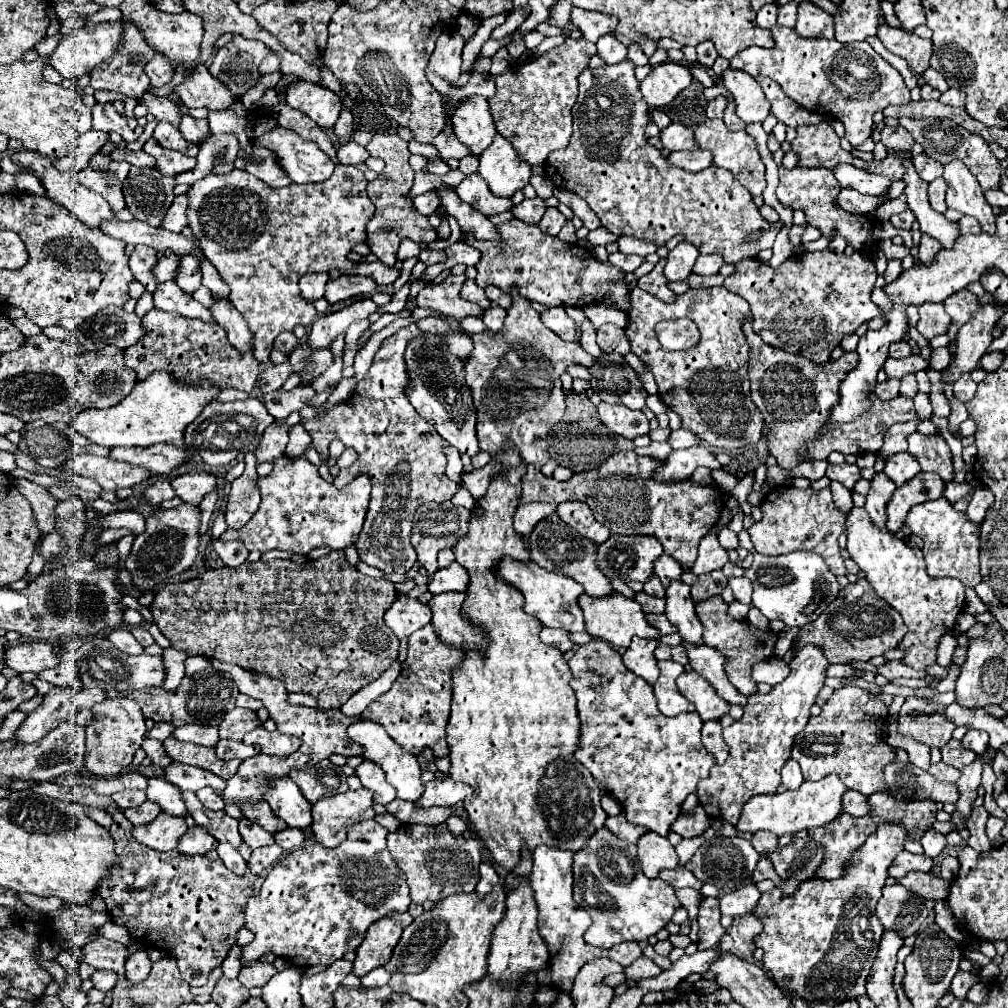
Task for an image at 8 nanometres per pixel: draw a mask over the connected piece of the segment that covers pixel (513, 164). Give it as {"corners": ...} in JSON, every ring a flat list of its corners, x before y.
{"corners":[[498,133,493,144,481,152,477,172,489,190,501,198,511,198,531,178,531,166,523,162,515,148]]}

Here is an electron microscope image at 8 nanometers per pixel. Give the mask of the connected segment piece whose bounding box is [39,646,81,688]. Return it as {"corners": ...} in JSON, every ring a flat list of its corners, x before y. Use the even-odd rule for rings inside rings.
{"corners":[[55,646,55,654,61,660,61,664,53,670,45,670,41,672,41,680,49,682,51,686,61,686,61,688,79,688,81,680,79,680,79,670,77,664,73,662,73,658,69,658,65,652,59,650,59,646]]}

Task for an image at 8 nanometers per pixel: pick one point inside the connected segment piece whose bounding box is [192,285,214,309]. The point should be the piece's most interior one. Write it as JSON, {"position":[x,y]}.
{"position":[202,294]}

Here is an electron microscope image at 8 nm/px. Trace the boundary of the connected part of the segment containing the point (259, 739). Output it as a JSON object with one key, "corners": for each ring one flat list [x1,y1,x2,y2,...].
{"corners":[[259,726,259,728,251,730,249,734,245,734,243,742,245,744,257,744,257,746,261,746,263,754,279,756,279,758,287,758,289,754,293,754,301,746,299,738,281,734,277,730,275,732,267,732,263,726]]}

